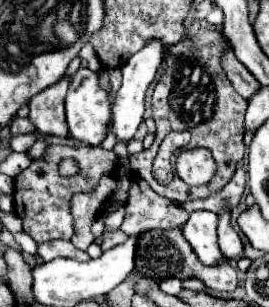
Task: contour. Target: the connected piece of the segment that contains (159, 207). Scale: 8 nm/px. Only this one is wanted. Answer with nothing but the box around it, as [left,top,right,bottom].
[122,176,190,236]

